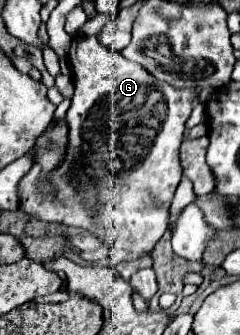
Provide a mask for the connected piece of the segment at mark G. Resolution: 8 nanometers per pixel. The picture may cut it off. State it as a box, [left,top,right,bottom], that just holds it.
[20,36,196,262]

